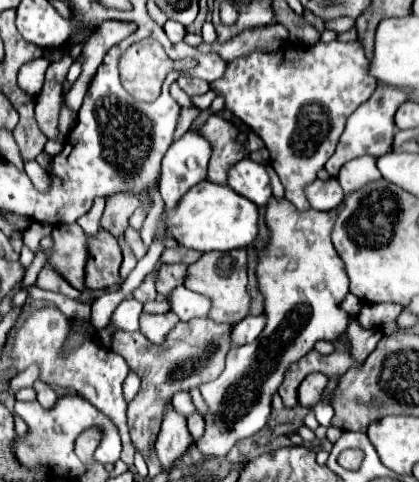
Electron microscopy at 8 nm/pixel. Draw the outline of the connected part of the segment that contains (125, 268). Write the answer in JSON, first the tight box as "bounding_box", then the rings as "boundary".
{"bounding_box":[120,242,136,286],"boundary":[[[120,242],[120,246],[122,246],[122,252],[124,252],[124,262],[122,262],[122,268],[120,268],[120,278],[122,278],[120,286],[122,286],[122,284],[126,282],[126,278],[128,278],[128,274],[134,270],[136,258],[134,258],[134,254],[124,246],[124,242]]]}

